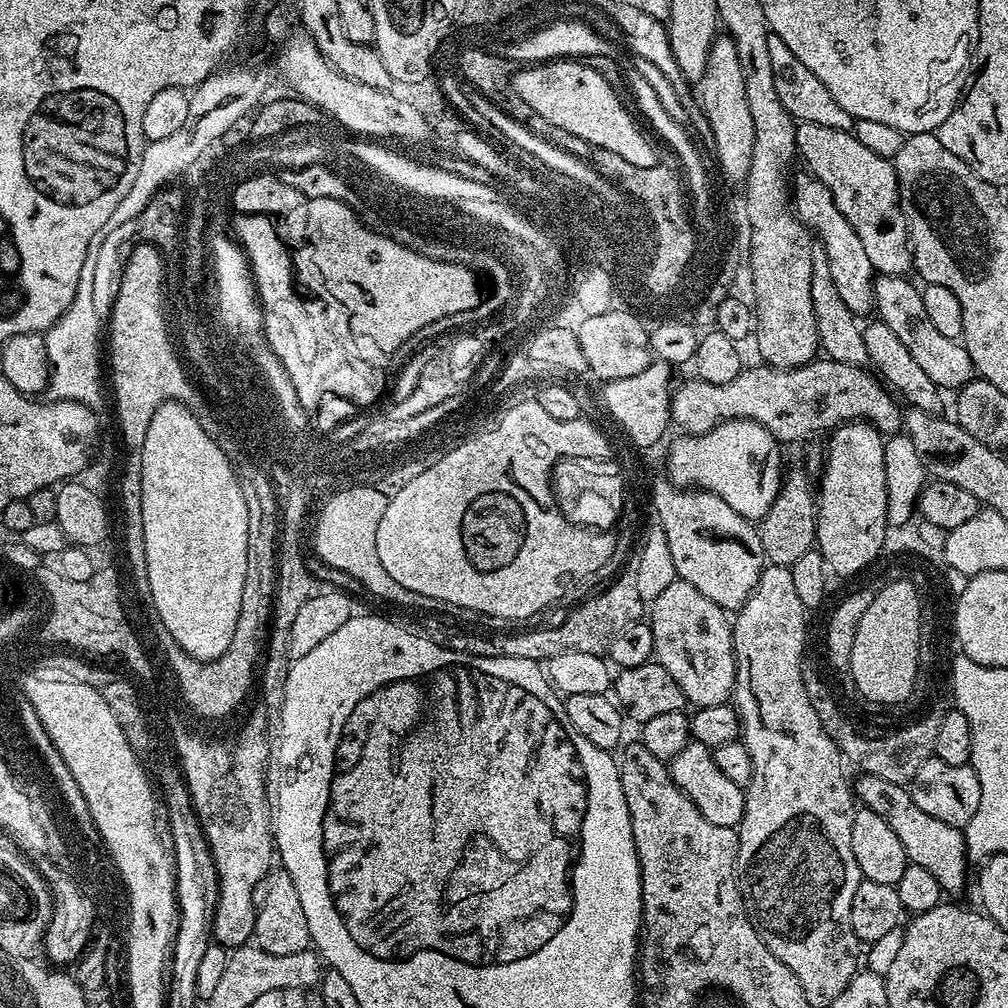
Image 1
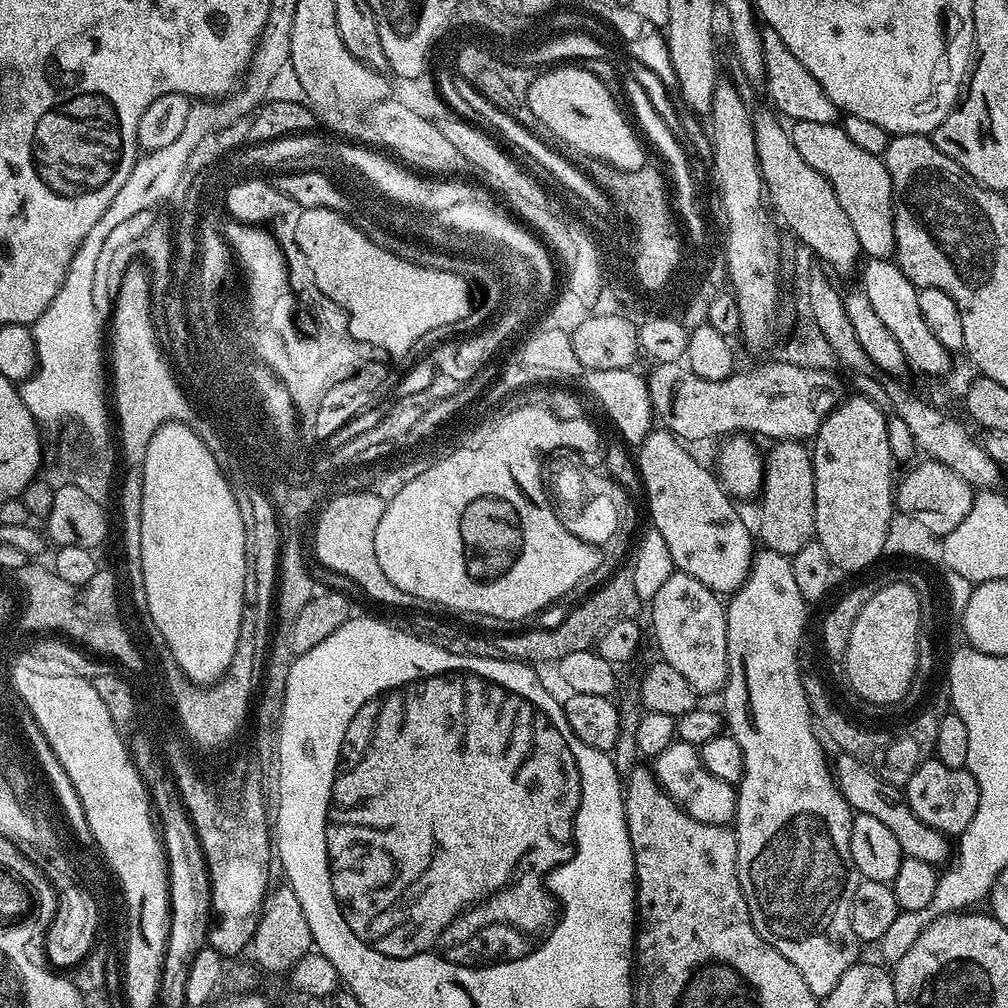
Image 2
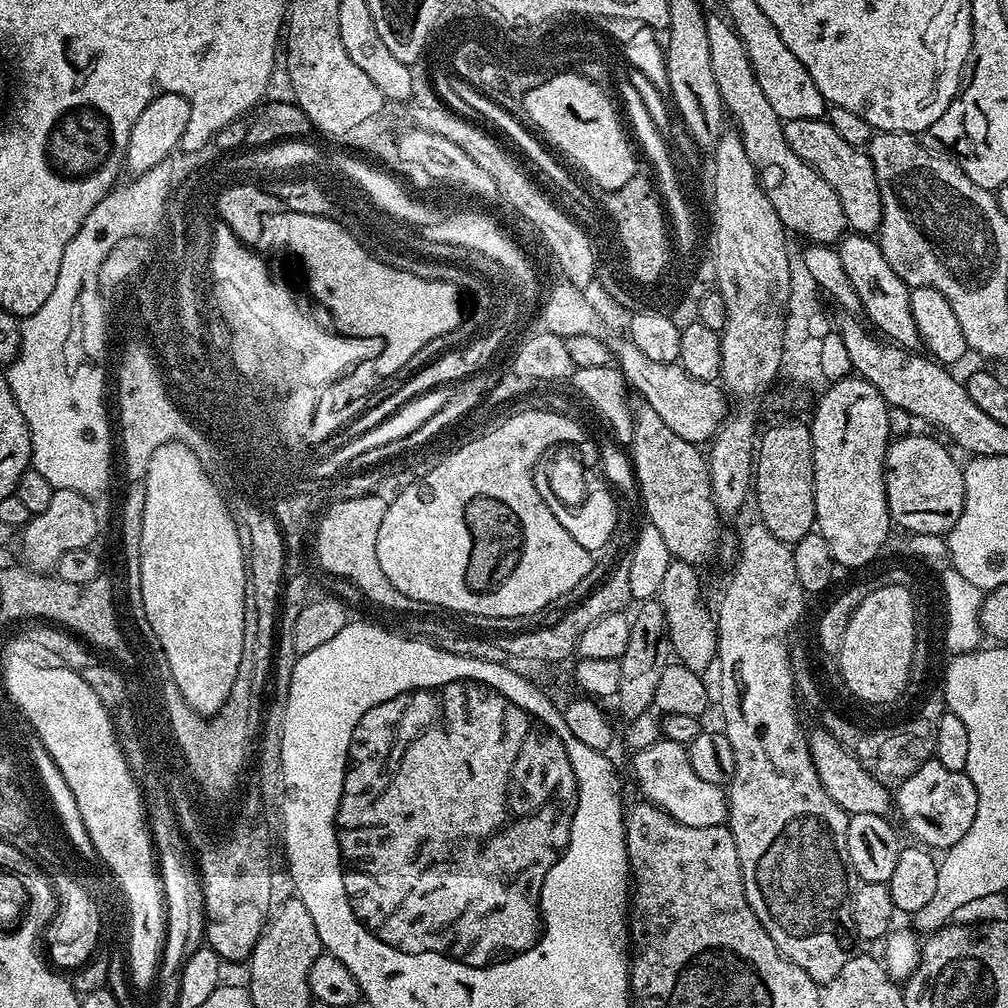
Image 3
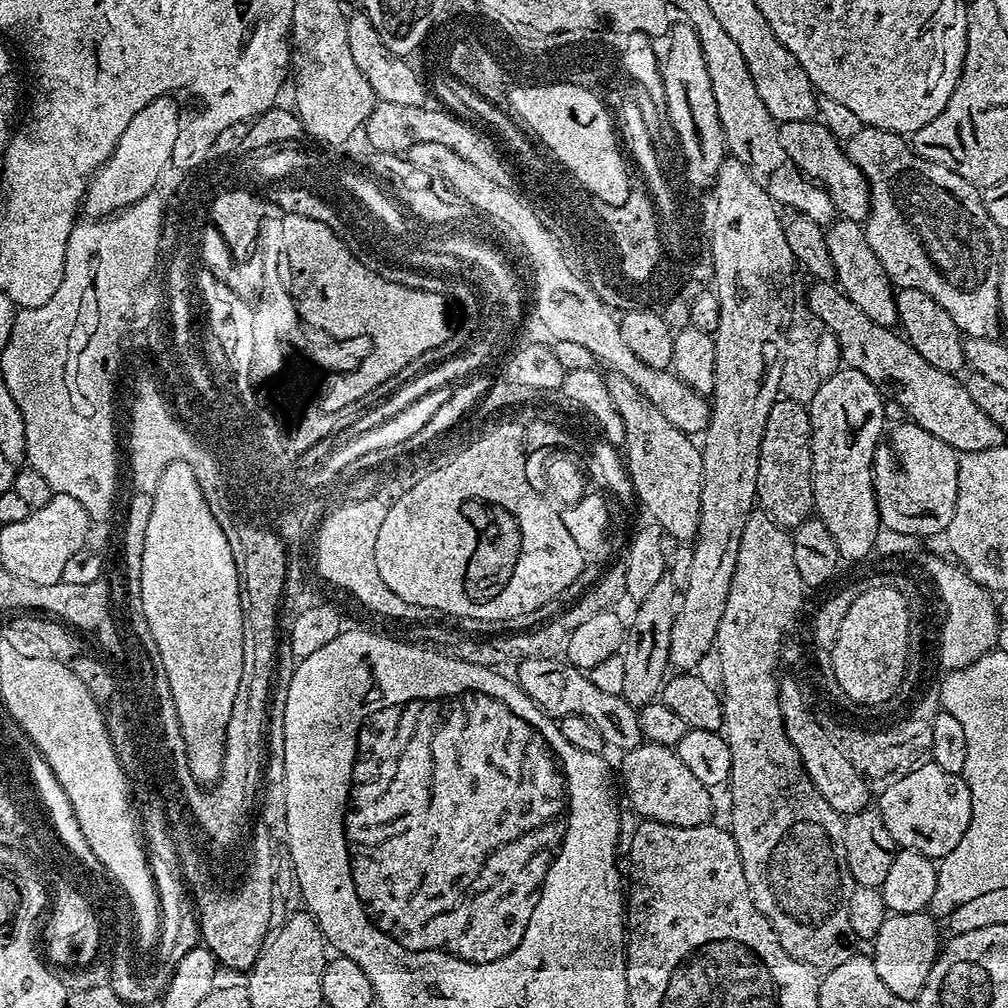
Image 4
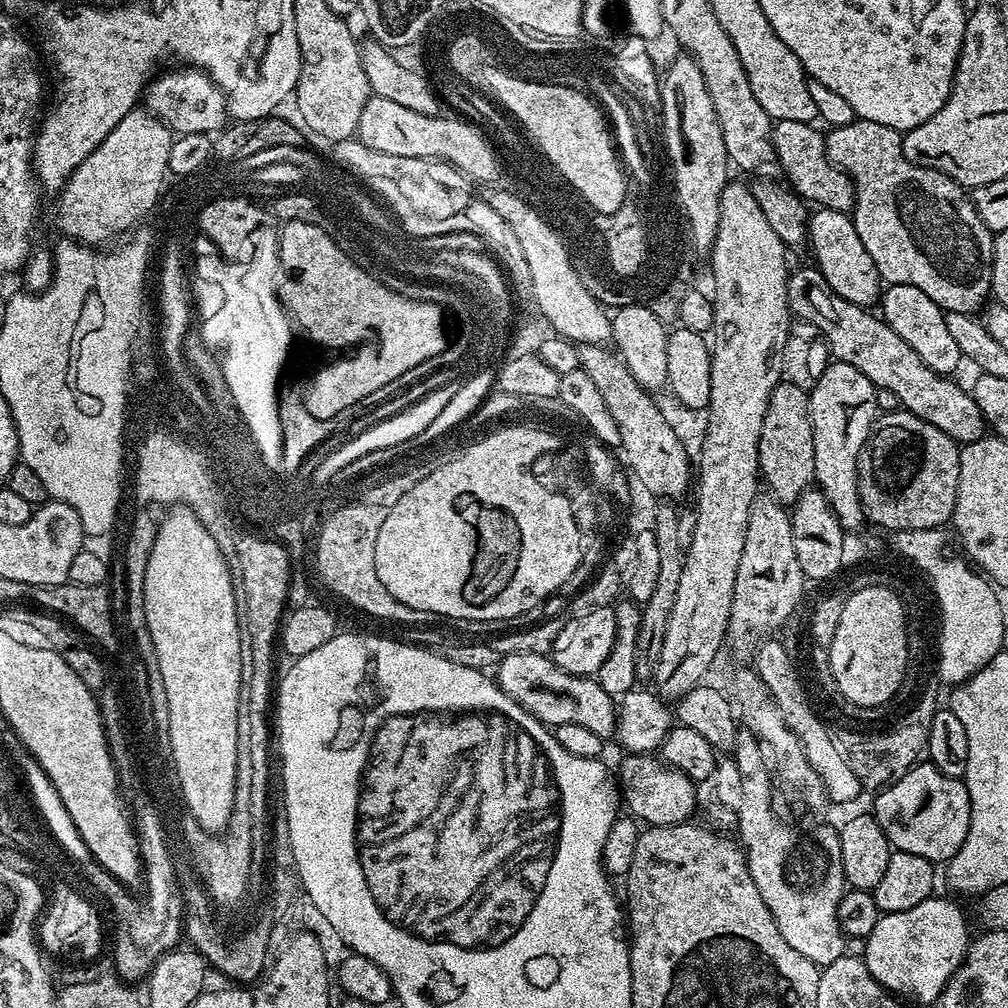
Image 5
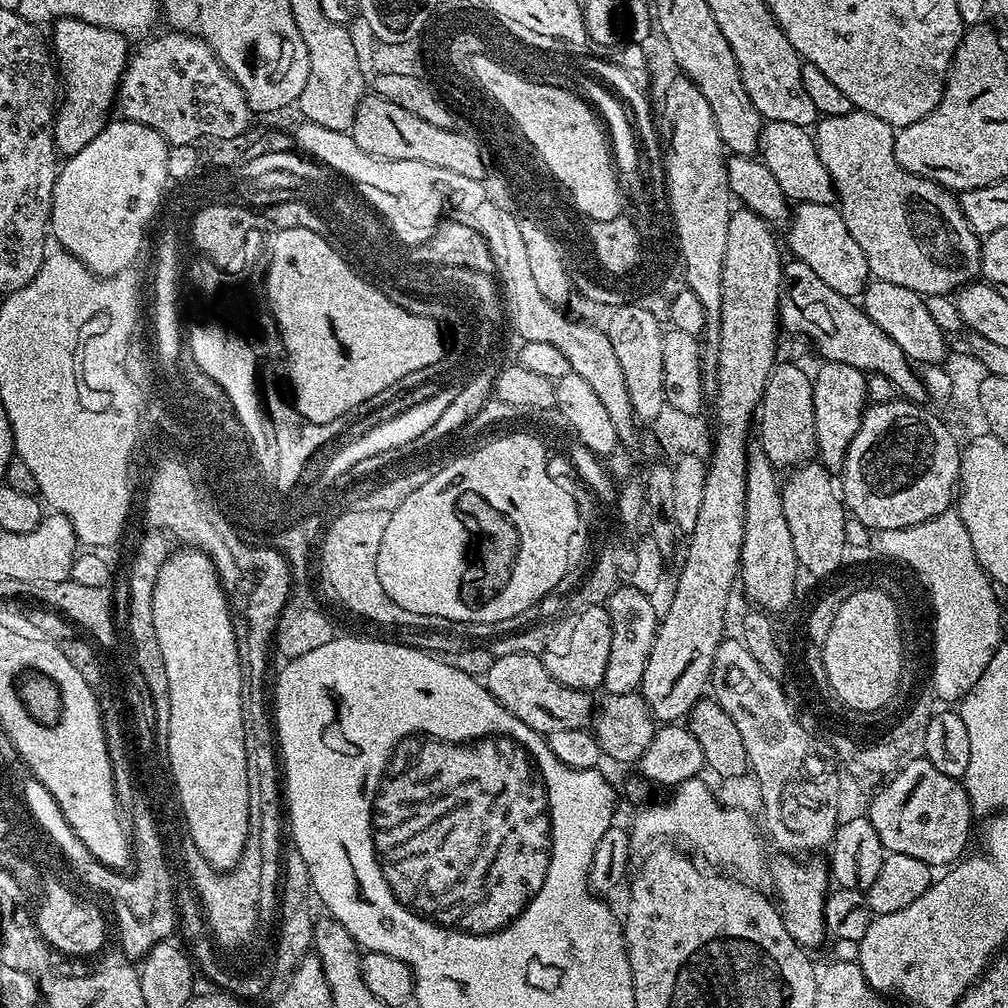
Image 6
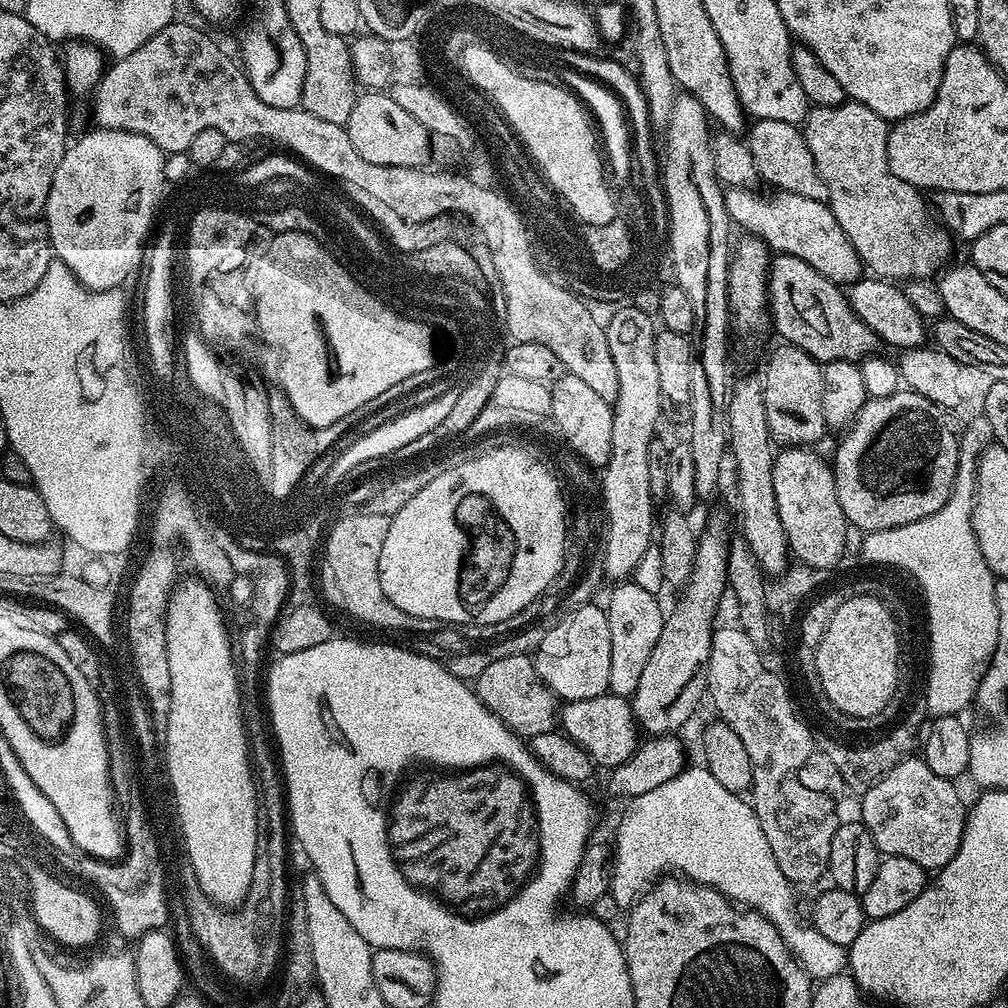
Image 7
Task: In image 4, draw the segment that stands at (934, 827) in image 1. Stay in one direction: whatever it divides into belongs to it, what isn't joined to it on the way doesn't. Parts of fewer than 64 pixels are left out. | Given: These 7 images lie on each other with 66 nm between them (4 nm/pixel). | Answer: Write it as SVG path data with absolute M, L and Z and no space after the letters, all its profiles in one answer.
M781 679L780 709L782 710L786 736L790 738L794 748L798 750L800 761L808 777L814 782L818 794L822 794L822 798L826 798L826 802L830 802L830 806L834 806L836 812L847 818L856 812L865 811L871 805L868 804L871 800L873 803L873 789L864 779L864 775L850 762L850 758L846 758L844 751L831 740L830 734L824 728L824 720L812 713L812 708L808 705L804 693L806 693L805 689L799 679Z

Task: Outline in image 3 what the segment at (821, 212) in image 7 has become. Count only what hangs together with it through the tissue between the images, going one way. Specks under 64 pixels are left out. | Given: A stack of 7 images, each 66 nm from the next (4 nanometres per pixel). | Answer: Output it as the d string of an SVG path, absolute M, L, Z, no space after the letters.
M848 234L839 241L838 251L843 269L861 299L863 315L868 315L871 327L881 337L901 348L916 350L921 347L918 326L914 326L914 314L910 314L910 289L890 270L890 262L882 254L879 243L868 234Z

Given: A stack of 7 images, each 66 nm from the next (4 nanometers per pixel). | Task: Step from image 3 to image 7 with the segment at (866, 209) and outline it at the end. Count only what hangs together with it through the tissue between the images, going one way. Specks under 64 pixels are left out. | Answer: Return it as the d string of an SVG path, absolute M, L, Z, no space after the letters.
M774 118L756 120L753 125L753 128L751 125L747 129L746 143L757 166L759 179L764 184L765 182L773 184L771 186L773 189L782 192L802 194L802 198L827 201L826 182L822 182L818 174L814 154L810 154L810 146L806 146L803 131L790 122L774 122Z

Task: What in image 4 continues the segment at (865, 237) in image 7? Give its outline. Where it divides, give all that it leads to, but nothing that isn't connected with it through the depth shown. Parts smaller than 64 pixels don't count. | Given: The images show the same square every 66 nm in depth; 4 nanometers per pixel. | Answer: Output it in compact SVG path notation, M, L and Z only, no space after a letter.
M861 126L858 134L846 142L848 157L864 172L870 190L870 210L862 227L870 250L878 254L882 270L897 289L922 290L954 318L961 333L978 338L996 338L1001 335L1000 295L998 280L1005 233L990 218L984 205L981 189L971 184L962 174L922 158L913 145L899 132Z

